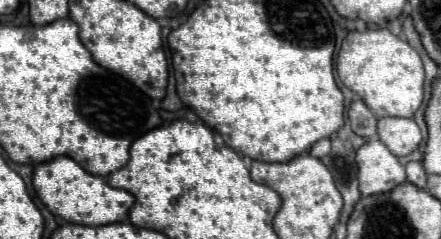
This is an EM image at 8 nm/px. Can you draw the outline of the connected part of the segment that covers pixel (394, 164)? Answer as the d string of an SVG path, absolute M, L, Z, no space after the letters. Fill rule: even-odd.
M368 140L362 148L358 148L356 164L358 188L364 196L390 192L406 180L404 166L380 140Z

